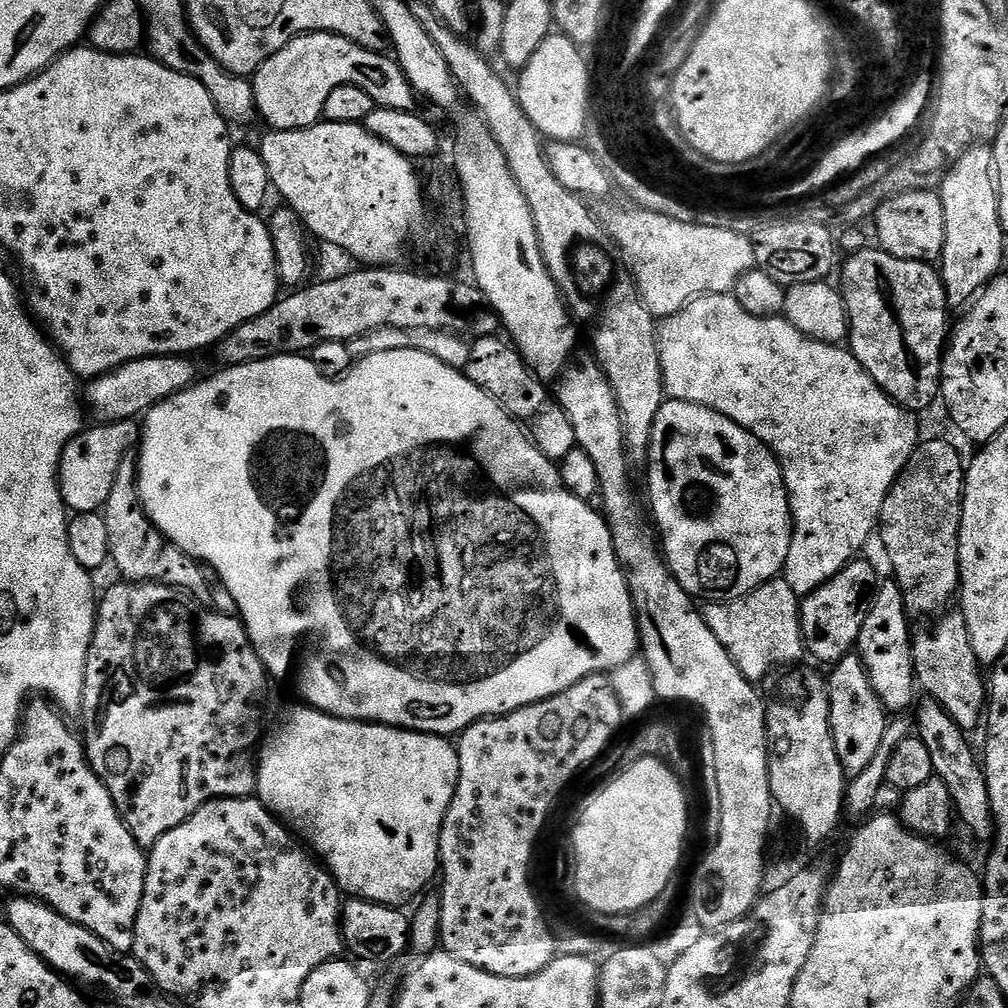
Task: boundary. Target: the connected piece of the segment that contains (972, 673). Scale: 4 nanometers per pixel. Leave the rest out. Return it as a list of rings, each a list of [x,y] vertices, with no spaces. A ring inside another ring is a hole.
[[[952,611],[941,615],[933,623],[937,623],[933,628],[915,633],[912,657],[916,663],[916,682],[923,691],[924,688],[928,691],[925,693],[931,699],[939,702],[942,710],[946,710],[954,722],[958,722],[963,732],[972,734],[979,724],[981,727],[986,716],[986,676],[980,673],[983,672],[981,665],[976,663],[963,612]]]

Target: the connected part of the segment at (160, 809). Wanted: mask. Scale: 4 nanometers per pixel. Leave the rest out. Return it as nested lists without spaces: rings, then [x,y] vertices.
[[[151,582],[119,583],[102,592],[98,600],[96,629],[86,658],[82,732],[86,737],[89,766],[106,786],[134,842],[138,842],[138,846],[142,849],[151,850],[158,842],[158,838],[162,838],[162,834],[170,834],[174,826],[182,826],[182,822],[190,819],[203,804],[209,804],[211,800],[242,800],[255,793],[258,745],[262,740],[260,719],[264,716],[264,691],[268,688],[270,677],[250,642],[244,621],[235,615],[223,616],[220,612],[211,612],[213,610],[211,607],[201,604],[195,596],[182,588]]]

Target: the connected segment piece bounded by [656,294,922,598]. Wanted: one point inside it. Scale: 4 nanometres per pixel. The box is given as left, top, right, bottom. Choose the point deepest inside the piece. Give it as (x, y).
(841, 442)

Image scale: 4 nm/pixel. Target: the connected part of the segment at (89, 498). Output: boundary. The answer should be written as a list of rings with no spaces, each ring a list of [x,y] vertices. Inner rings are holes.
[[[120,420],[117,424],[89,427],[83,434],[73,438],[70,450],[60,459],[60,493],[65,505],[102,506],[114,490],[114,478],[118,478],[118,466],[122,458],[139,445],[142,428],[136,420]]]

